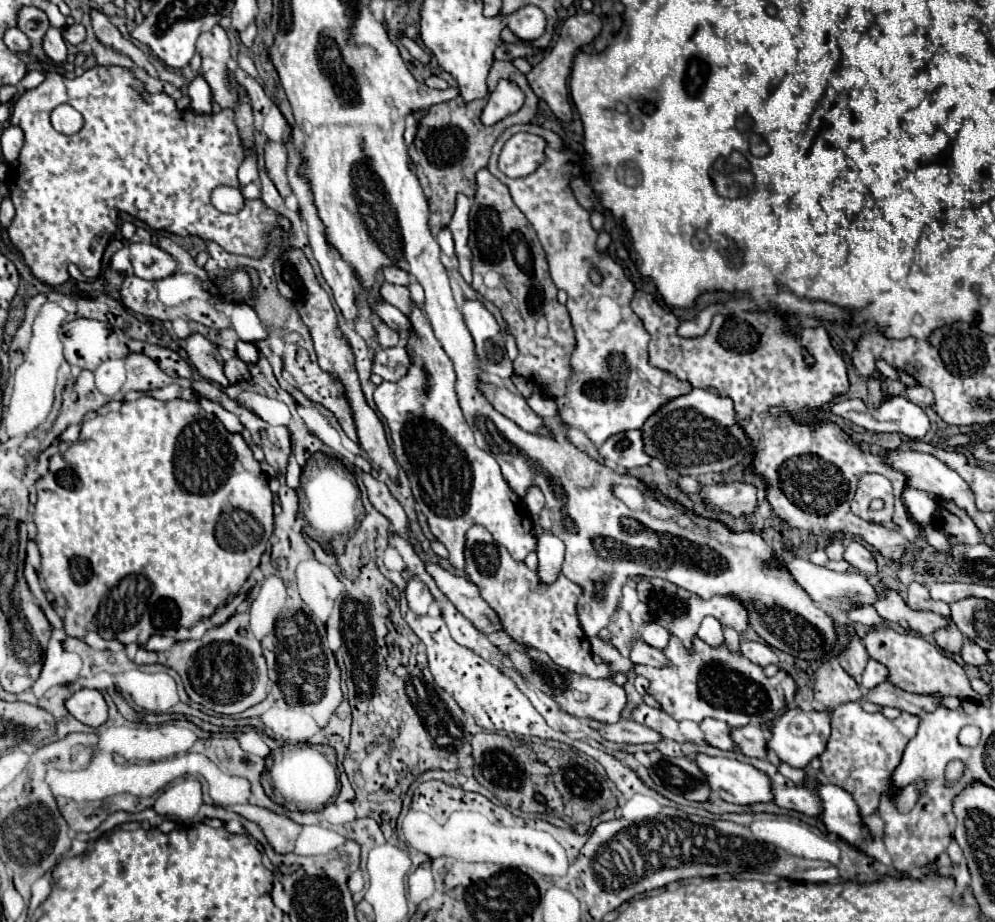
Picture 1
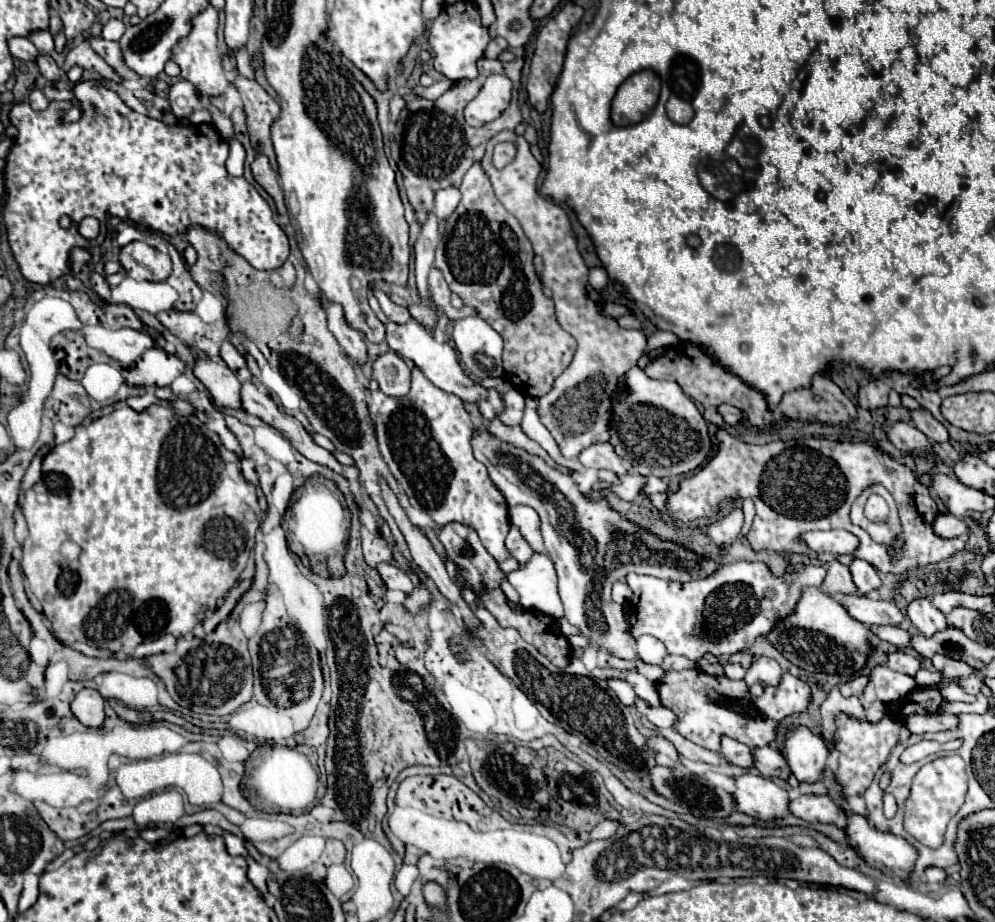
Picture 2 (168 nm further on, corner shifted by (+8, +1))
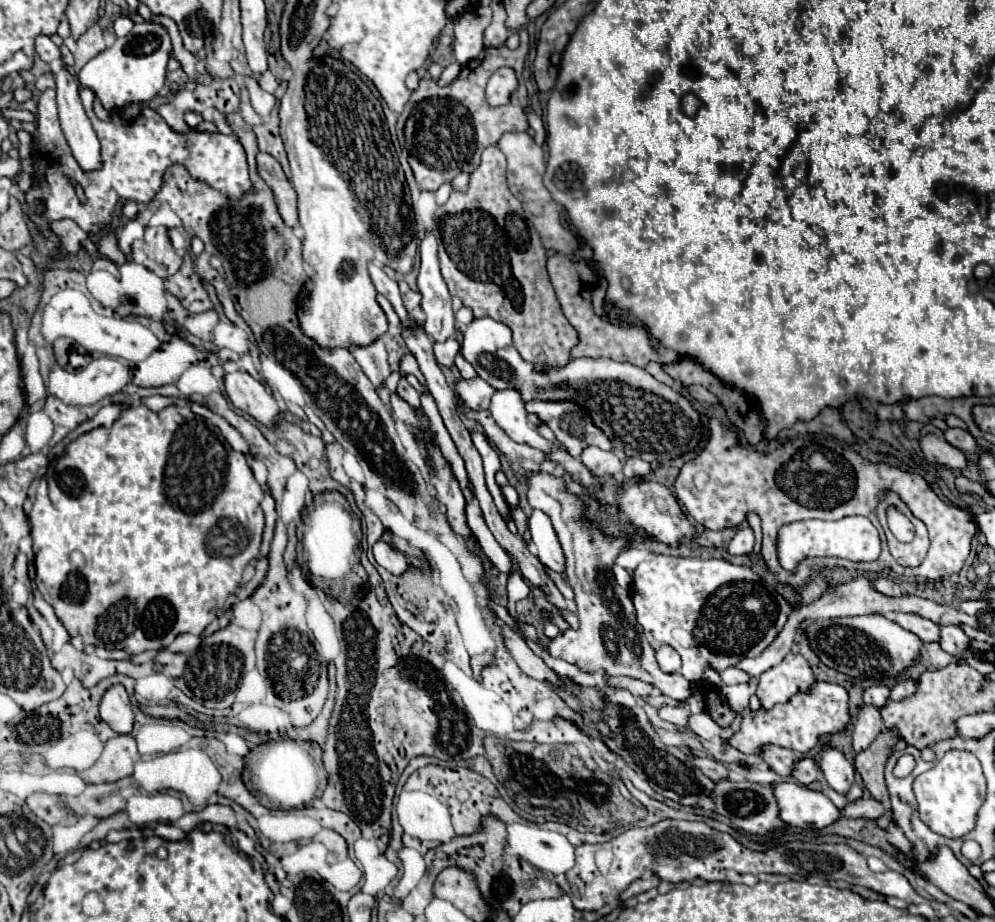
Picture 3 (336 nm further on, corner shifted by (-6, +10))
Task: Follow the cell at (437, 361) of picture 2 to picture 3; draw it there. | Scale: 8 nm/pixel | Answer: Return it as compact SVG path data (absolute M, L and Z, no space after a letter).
M447 340L447 342L435 344L435 358L443 366L453 366L453 360L455 360L457 352L459 352L457 340Z

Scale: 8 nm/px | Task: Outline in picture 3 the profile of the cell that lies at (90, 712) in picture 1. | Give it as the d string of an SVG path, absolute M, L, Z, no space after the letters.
M121 684L111 686L105 692L99 710L101 710L101 718L117 734L129 734L133 730L135 714L133 714L133 708L131 708L131 698L129 698L127 690Z

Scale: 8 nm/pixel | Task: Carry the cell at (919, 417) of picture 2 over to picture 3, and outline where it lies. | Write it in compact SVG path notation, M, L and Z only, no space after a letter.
M949 428L949 430L945 432L945 440L947 440L951 446L959 448L961 452L965 452L965 454L975 454L975 452L979 450L975 438L973 438L969 432L959 430L959 428Z

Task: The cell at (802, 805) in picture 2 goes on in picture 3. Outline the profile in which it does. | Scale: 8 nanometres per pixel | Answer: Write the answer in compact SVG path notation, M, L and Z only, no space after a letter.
M861 798L855 804L847 804L841 810L841 814L845 818L873 818L873 820L877 820L885 814L885 806L873 798Z

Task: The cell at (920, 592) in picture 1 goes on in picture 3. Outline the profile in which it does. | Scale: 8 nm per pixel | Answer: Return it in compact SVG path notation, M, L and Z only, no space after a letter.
M941 626L941 648L951 654L953 658L959 658L957 664L965 664L965 660L961 660L969 648L969 638L965 636L965 632L961 628L955 628L955 626L947 626L943 628Z

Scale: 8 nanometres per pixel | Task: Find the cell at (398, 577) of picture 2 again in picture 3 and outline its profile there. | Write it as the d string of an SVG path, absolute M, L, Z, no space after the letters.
M375 542L373 544L373 556L375 556L375 562L383 568L387 568L391 574L399 574L399 572L405 572L409 562L405 558L405 554L401 554L397 548L393 548L391 544L387 542Z

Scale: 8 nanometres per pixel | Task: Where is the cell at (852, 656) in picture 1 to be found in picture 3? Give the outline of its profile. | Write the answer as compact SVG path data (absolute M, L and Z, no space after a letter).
M871 686L865 690L865 696L863 696L863 702L865 704L871 704L875 708L883 708L889 700L889 688L887 686Z

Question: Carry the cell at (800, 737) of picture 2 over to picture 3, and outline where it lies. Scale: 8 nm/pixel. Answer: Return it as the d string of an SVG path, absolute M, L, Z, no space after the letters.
M827 748L821 752L821 760L819 760L819 768L827 780L827 784L839 792L839 794L847 794L853 780L855 780L855 768L851 762L847 762L847 758L835 750L835 748Z

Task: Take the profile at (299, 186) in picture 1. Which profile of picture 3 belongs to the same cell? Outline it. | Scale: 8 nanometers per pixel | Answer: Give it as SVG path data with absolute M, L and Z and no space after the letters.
M383 342L369 344L367 348L351 348L351 354L365 372L365 376L371 380L371 384L375 388L381 388L387 376L391 374L391 368L387 364L387 350Z

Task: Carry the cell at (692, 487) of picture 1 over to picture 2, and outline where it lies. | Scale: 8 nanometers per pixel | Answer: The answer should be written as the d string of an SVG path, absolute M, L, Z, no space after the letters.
M637 473L637 475L625 475L625 477L621 477L621 485L609 485L609 483L601 481L601 483L593 485L593 489L597 489L597 491L601 491L601 489L613 489L621 499L635 501L635 499L639 499L639 497L645 495L643 493L645 485L647 485L647 477L641 475L641 473Z

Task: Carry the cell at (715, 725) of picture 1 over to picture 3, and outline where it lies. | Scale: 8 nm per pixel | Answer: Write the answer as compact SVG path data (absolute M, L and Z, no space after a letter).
M767 746L761 754L761 758L769 764L771 770L775 770L779 776L791 776L793 766L803 758L803 754L779 748L779 746Z

